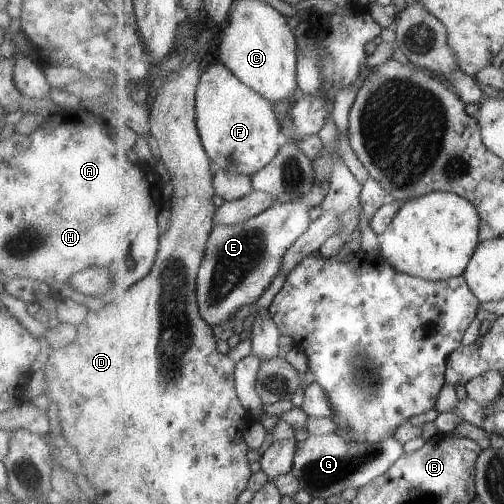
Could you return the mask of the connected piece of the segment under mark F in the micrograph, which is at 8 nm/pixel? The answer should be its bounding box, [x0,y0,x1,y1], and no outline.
[196,62,288,177]

